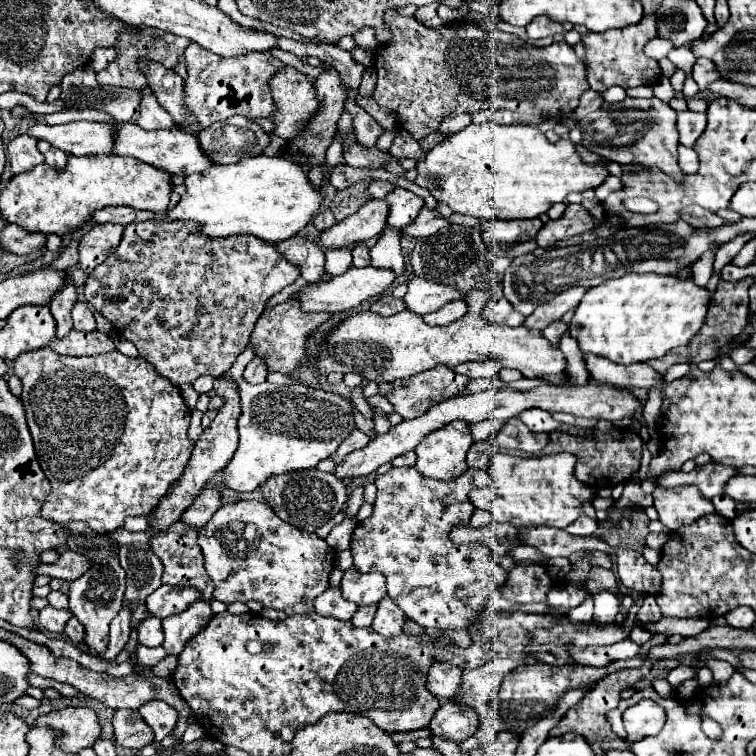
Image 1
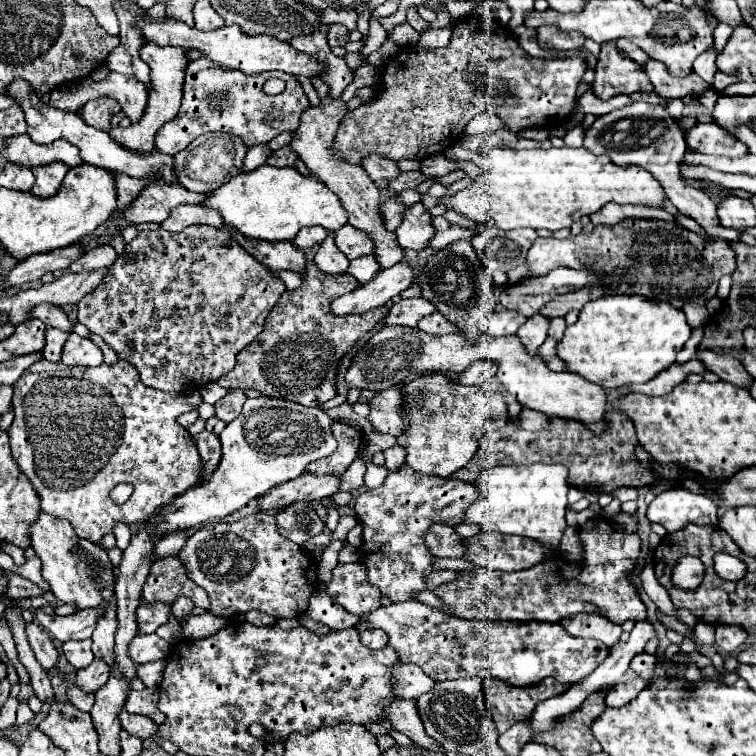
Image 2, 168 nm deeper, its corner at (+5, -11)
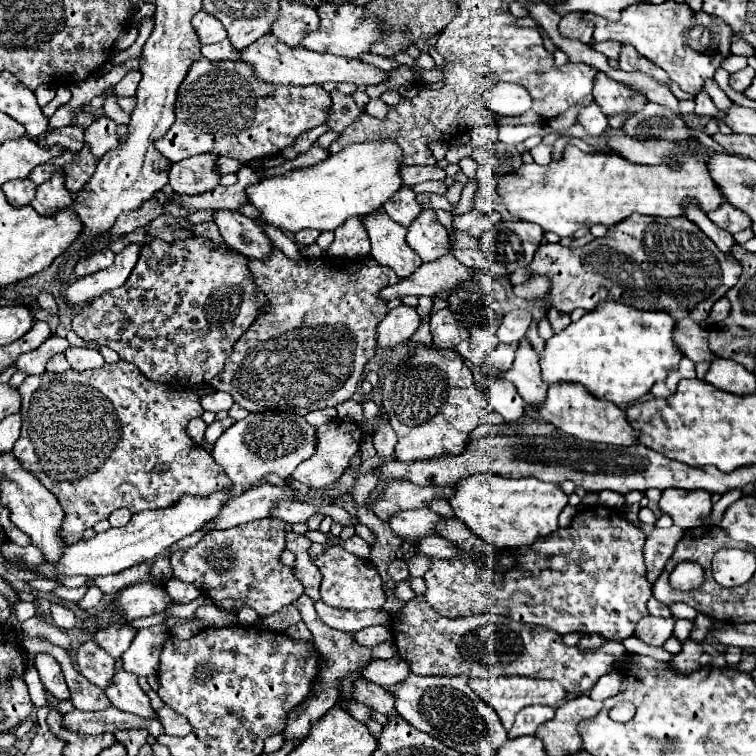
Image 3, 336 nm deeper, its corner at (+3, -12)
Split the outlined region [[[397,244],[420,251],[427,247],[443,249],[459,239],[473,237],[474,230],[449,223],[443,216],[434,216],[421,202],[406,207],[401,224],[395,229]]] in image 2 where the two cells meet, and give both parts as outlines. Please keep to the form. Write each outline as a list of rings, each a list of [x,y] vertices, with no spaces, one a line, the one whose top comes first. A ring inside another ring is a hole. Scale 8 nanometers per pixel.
[[[421,202],[406,207],[401,224],[395,229],[397,244],[402,248],[420,251],[428,247],[434,235],[432,215]]]
[[[443,216],[432,217],[432,227],[434,228],[434,235],[429,241],[428,247],[436,250],[443,249],[443,247],[449,246],[449,243],[457,242],[459,239],[470,240],[475,232],[472,229],[453,225]]]

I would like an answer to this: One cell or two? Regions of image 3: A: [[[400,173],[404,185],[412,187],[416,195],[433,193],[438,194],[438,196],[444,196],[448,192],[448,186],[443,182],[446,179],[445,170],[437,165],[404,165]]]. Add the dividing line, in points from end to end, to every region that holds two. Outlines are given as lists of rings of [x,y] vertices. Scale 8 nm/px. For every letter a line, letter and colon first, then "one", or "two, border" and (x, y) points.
A: two, border (442, 181), (427, 180), (411, 186)

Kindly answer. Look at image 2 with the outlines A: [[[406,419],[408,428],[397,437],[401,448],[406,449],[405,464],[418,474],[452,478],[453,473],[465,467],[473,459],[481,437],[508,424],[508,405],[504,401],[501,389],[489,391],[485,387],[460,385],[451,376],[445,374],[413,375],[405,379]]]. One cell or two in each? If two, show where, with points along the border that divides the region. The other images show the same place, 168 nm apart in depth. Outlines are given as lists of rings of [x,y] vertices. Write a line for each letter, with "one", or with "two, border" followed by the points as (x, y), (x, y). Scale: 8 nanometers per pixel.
A: one

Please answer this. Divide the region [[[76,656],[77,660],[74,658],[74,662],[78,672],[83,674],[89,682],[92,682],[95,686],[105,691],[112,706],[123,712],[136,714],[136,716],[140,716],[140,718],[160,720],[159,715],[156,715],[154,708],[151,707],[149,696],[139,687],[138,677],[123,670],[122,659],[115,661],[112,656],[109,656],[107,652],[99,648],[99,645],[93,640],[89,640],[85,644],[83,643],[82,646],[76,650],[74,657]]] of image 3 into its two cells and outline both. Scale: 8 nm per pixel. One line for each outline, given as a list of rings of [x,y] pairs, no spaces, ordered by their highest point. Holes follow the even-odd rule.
[[[89,640],[76,650],[74,657],[76,669],[89,682],[106,690],[113,683],[116,674],[116,661],[107,652],[99,648],[96,642]]]
[[[122,659],[116,661],[114,681],[105,691],[111,705],[123,712],[136,714],[140,718],[159,719],[149,700],[149,696],[139,687],[137,676],[123,670]]]

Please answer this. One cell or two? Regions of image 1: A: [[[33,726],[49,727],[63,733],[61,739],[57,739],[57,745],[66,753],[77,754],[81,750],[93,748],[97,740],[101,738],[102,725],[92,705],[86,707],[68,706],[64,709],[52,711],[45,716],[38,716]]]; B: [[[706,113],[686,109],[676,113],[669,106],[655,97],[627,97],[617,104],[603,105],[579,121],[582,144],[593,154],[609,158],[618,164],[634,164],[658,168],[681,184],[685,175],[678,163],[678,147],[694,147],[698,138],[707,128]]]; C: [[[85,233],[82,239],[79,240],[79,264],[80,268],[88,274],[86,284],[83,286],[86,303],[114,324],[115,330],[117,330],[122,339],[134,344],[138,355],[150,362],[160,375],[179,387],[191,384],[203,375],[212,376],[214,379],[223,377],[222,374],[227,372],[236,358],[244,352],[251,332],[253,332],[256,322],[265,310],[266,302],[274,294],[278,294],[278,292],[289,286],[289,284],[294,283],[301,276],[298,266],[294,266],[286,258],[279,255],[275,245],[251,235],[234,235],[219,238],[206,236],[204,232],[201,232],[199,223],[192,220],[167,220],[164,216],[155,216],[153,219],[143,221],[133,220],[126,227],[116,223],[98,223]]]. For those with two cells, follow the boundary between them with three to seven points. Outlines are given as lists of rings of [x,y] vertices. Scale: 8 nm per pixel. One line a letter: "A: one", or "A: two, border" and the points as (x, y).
A: one
B: two, border (677, 113), (676, 129), (679, 144)
C: two, border (124, 226), (121, 239), (113, 252), (88, 275)

